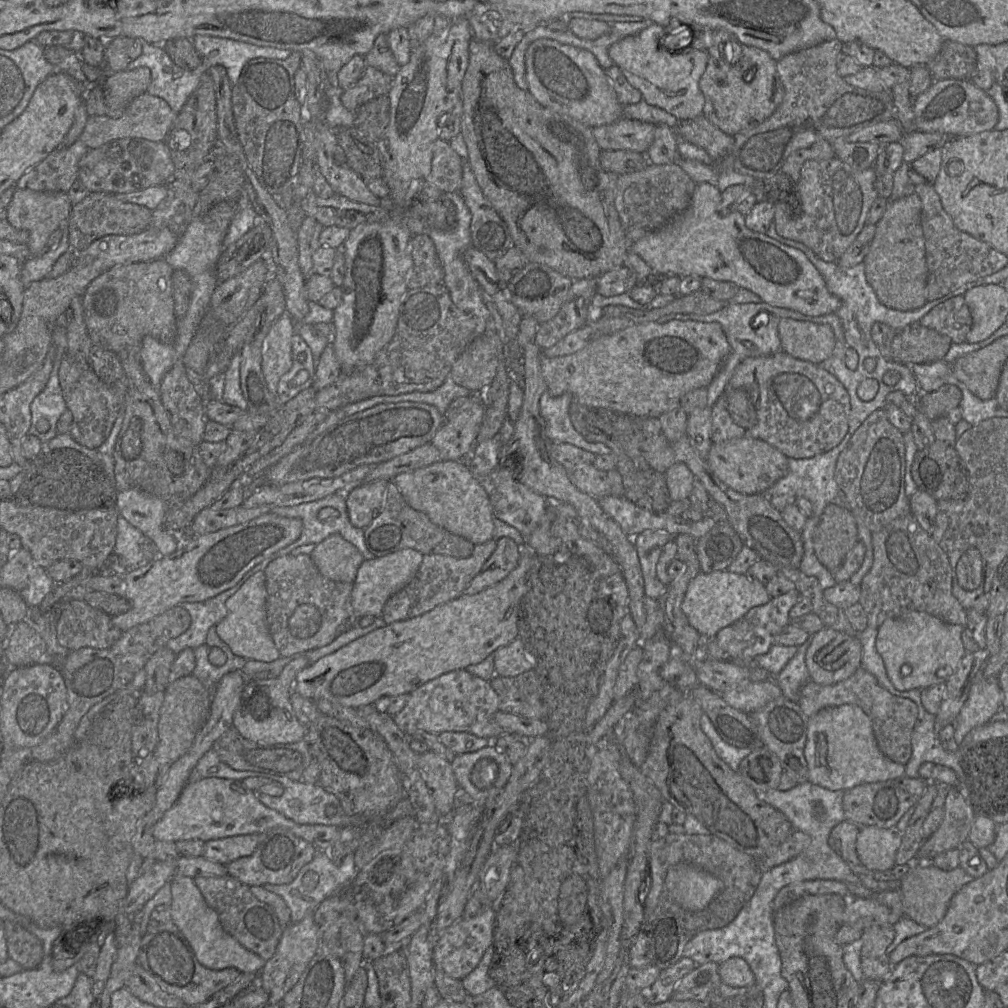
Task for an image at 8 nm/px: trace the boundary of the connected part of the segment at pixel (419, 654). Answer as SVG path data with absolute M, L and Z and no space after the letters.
M522 550L518 566L499 583L477 594L463 594L419 616L377 628L308 664L296 674L292 691L312 701L324 698L359 708L382 697L409 694L444 673L482 662L519 636L519 604L527 592L527 573L535 556L531 550Z

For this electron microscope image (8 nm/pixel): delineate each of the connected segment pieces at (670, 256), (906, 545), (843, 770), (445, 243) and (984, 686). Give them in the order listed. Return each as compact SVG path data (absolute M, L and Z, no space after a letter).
M707 182L696 184L690 203L684 211L675 215L662 227L630 243L629 250L639 255L658 275L678 277L695 275L700 278L732 282L755 293L764 303L808 316L822 316L838 310L841 305L840 299L829 292L824 278L803 252L784 245L764 233L749 230L745 226L745 216L737 210L721 216L718 213L720 202L721 192L717 186Z
M912 513L873 532L872 546L873 564L862 579L858 601L866 613L868 627L878 629L886 619L898 617L907 610L923 611L943 622L966 627L966 610L952 593L949 559L932 536L921 528Z
M855 704L826 707L809 717L804 755L808 781L832 791L846 791L861 784L893 781L905 774L905 765L892 761L881 752L871 720Z
M459 192L446 193L451 200L456 211L456 221L451 228L440 230L436 228L427 228L428 236L433 240L438 258L443 267L443 284L447 287L452 302L460 310L471 314L476 320L475 336L482 335L486 328L486 322L489 317L489 311L483 301L483 293L479 284L472 276L467 267L463 254L467 248L472 246L470 223L471 214Z
M982 668L974 677L967 700L954 720L954 739L958 745L974 728L986 724L1002 708L1003 692L998 677L986 677Z

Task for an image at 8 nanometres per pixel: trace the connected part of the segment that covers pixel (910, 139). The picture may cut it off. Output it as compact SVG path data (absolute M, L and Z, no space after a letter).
M914 131L898 141L903 147L903 162L911 164L919 157L942 147L951 139L947 134Z

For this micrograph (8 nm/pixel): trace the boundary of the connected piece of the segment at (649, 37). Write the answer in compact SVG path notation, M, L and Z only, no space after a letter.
M650 25L638 34L612 44L608 48L609 57L627 81L641 92L647 104L667 111L678 120L697 117L702 114L705 103L699 80L707 66L708 54L699 49L670 51L660 44L664 35L665 29Z

